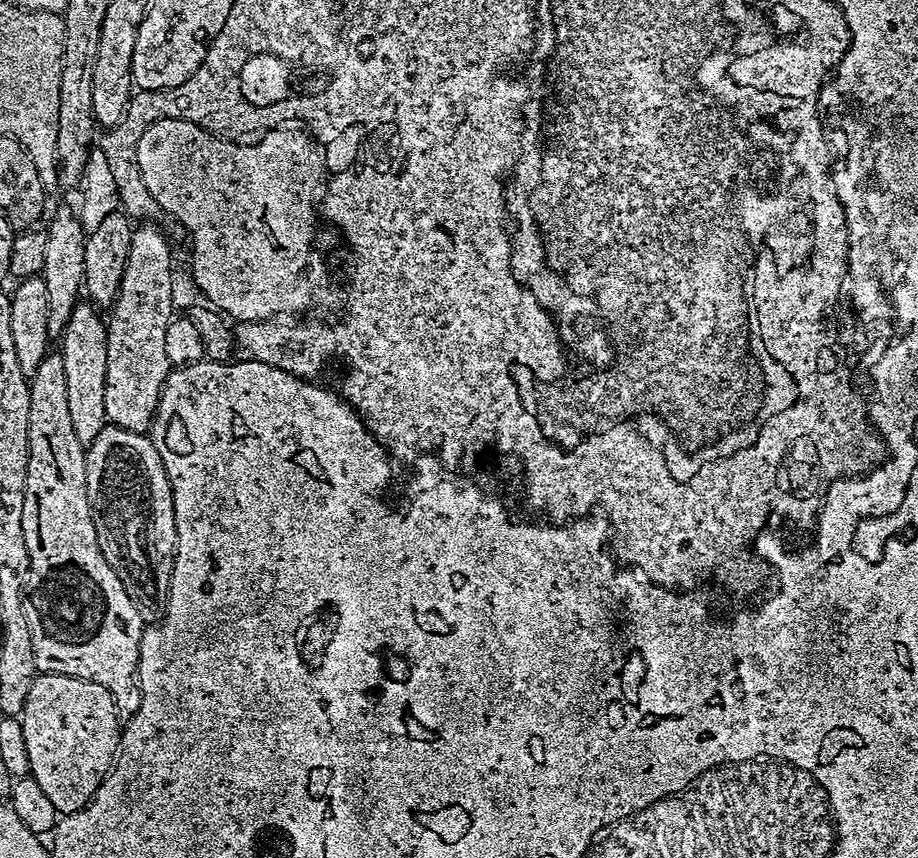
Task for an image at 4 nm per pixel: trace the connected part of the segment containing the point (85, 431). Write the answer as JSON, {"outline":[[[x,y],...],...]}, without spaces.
{"outline":[[[91,302],[77,303],[76,309],[70,314],[70,322],[64,327],[62,355],[66,370],[66,402],[70,402],[70,423],[74,425],[74,434],[78,434],[78,442],[91,446],[106,428],[106,362],[108,361],[108,325],[105,317]]]}

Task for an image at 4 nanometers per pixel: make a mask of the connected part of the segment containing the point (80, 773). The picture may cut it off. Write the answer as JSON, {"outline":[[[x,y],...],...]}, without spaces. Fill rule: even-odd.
{"outline":[[[51,674],[37,675],[28,701],[24,704],[22,719],[19,721],[22,738],[26,742],[29,755],[31,779],[42,786],[42,796],[54,802],[57,813],[76,812],[92,800],[92,795],[100,788],[100,783],[109,779],[118,756],[122,720],[116,717],[116,704],[113,693],[89,680],[79,680],[69,676]]]}

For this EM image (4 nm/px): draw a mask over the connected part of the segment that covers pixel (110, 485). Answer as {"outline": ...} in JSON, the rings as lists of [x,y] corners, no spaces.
{"outline":[[[125,431],[119,435],[116,444],[128,453],[124,461],[113,462],[112,472],[105,474],[104,485],[100,488],[100,504],[98,500],[94,508],[98,546],[106,562],[110,562],[114,574],[118,574],[122,586],[126,586],[126,594],[130,594],[134,610],[138,610],[145,622],[159,622],[168,610],[168,591],[172,581],[172,567],[176,561],[176,511],[172,487],[164,469],[164,457],[158,454],[156,445],[147,435]]]}

